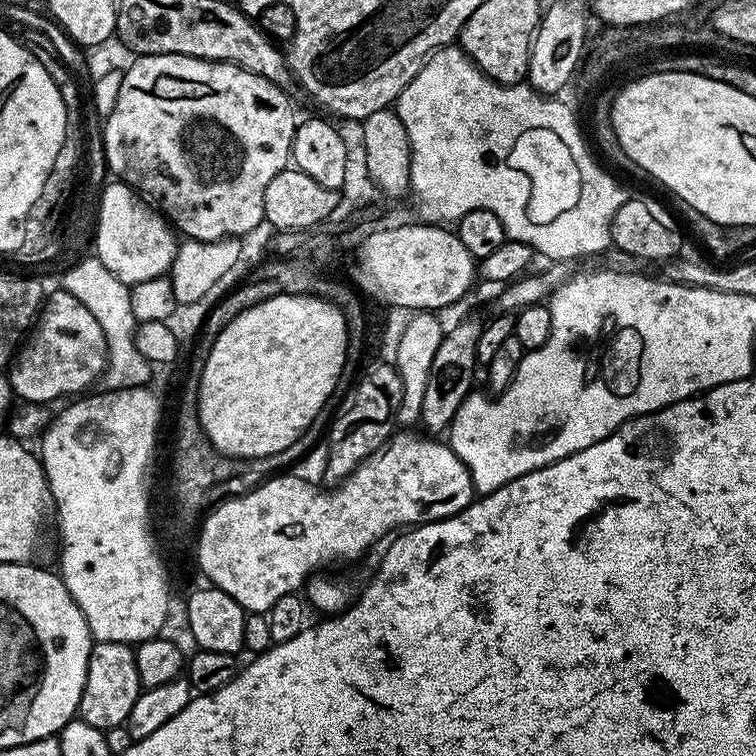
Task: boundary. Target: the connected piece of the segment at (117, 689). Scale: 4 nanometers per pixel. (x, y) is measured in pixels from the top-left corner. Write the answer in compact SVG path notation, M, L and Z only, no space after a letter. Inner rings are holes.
M118 642L93 643L80 699L79 719L101 730L124 724L130 710L134 710L134 702L140 697L141 691L133 645Z

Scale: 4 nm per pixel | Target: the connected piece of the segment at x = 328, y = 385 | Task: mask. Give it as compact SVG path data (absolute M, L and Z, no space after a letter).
M295 291L283 292L281 296L275 296L269 300L263 300L258 306L250 306L238 318L234 318L218 334L210 354L206 358L206 366L200 375L200 402L198 405L198 415L200 424L204 432L208 435L208 440L213 449L221 456L235 458L238 460L257 460L266 458L270 454L278 454L282 450L289 448L292 443L302 435L314 422L314 418L319 412L325 411L326 405L332 400L332 392L336 385L340 383L340 375L346 362L348 353L348 323L338 305L333 304L327 298L321 298L316 294L297 294Z

